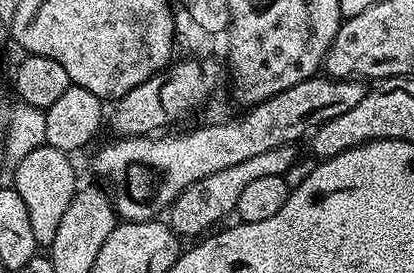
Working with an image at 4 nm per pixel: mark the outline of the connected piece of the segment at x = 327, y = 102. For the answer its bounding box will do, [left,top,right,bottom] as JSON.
[94,75,367,221]

